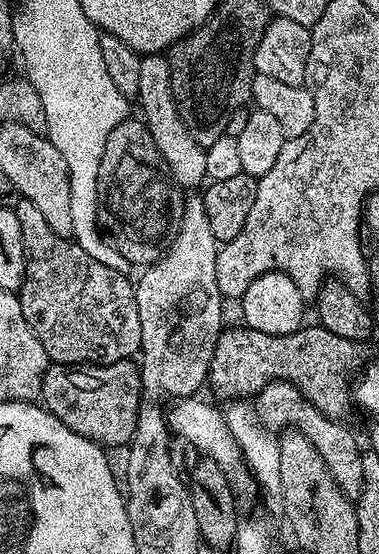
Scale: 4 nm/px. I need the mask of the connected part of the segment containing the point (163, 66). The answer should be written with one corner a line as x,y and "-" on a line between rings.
146,54
141,57
138,64
138,92
135,101
140,102
140,106
144,109
142,113
142,121
148,127
150,136
154,136
154,144
158,148
160,157
164,160
167,173
170,175
171,181
176,182
180,186
192,186
188,188
196,188
196,186
207,179
206,172
206,156
204,155
205,147
198,144
198,140
194,140
194,136
190,136
190,132
186,132
186,124
182,124
182,116
176,107
174,100
174,92
172,91
172,77
170,76
170,64
164,54

